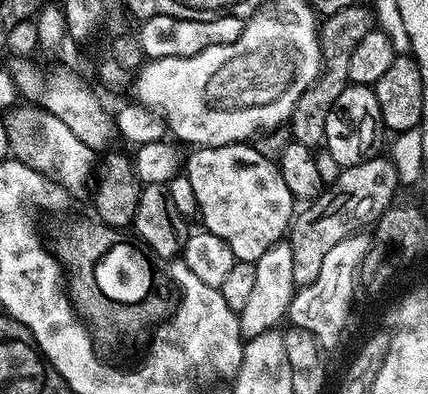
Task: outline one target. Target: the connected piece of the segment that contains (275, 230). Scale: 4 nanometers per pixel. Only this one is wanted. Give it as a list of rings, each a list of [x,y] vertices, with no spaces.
[[[247,142],[227,143],[221,147],[197,147],[189,152],[188,187],[200,210],[203,230],[227,241],[237,261],[256,264],[258,257],[262,257],[270,245],[281,242],[294,218],[294,200],[290,189],[286,189],[286,181],[282,181],[279,166],[266,158],[259,146]]]

